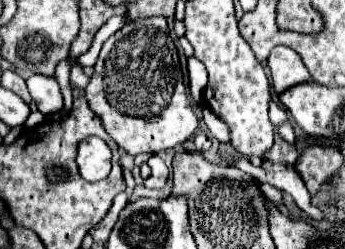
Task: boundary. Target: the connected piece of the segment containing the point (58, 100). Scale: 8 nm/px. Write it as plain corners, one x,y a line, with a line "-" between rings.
35,73
27,79
27,87
33,97
33,103
37,105
37,109
43,115
51,115
51,113
57,113
63,109
61,89
59,89
59,83
55,81
55,77

